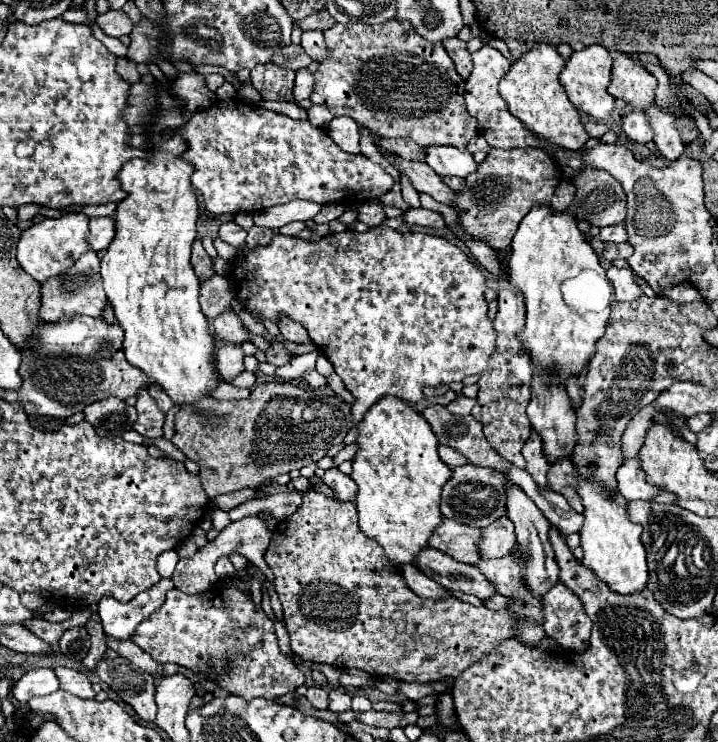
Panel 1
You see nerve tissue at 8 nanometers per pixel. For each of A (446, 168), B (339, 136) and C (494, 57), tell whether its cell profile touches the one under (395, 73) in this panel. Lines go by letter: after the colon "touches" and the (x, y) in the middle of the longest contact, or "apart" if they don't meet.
A: touches (447, 145)
B: touches (350, 117)
C: touches (467, 109)

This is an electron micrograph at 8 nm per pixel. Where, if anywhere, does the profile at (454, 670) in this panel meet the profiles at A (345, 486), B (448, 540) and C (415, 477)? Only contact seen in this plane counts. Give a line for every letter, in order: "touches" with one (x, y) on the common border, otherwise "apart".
A: touches (343, 500)
B: apart
C: touches (373, 540)

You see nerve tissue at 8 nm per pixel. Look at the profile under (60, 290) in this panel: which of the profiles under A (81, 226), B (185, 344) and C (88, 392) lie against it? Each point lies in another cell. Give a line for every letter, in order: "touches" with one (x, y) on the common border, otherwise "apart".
A: touches (69, 269)
B: touches (102, 284)
C: touches (74, 316)

